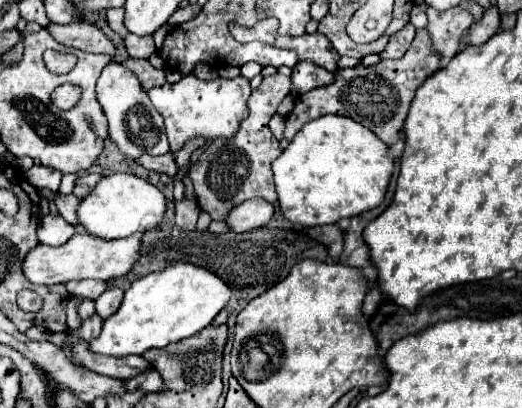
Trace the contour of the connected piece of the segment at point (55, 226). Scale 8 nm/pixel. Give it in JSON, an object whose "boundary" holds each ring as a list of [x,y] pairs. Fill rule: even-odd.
{"boundary":[[[48,213],[48,215],[40,217],[36,233],[38,233],[38,241],[40,243],[56,247],[56,245],[66,243],[76,233],[76,227],[70,225],[70,223],[66,223],[60,215]]]}

